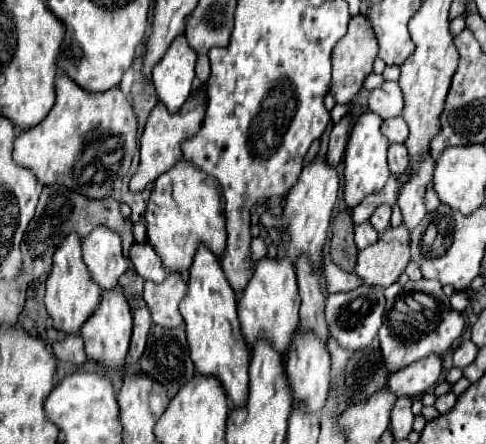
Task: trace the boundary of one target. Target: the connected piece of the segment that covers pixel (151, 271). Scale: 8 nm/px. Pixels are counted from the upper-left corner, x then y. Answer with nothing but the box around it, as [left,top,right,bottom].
[129,242,167,282]

